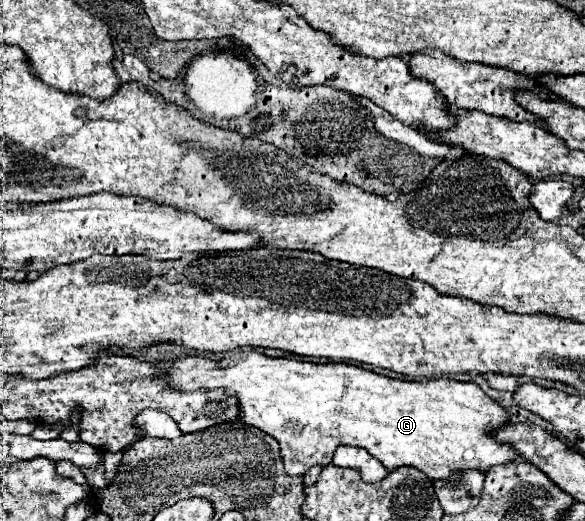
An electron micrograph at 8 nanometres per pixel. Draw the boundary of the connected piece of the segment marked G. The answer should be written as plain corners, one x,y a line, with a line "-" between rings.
238,348
220,360
210,360
206,356
184,356
172,360
160,358
154,366
162,368
162,378
178,392
224,388
230,396
236,396
240,420
278,440
284,468
292,476
304,474
314,464
330,464
332,454
340,444
366,448
386,466
386,470
414,466
432,480
448,480
450,474
462,470
488,472
492,464
522,460
510,444
496,442
496,432
508,424
510,410
484,394
476,382
446,378
410,382
388,378
354,364
312,364
292,358
270,358
252,348

